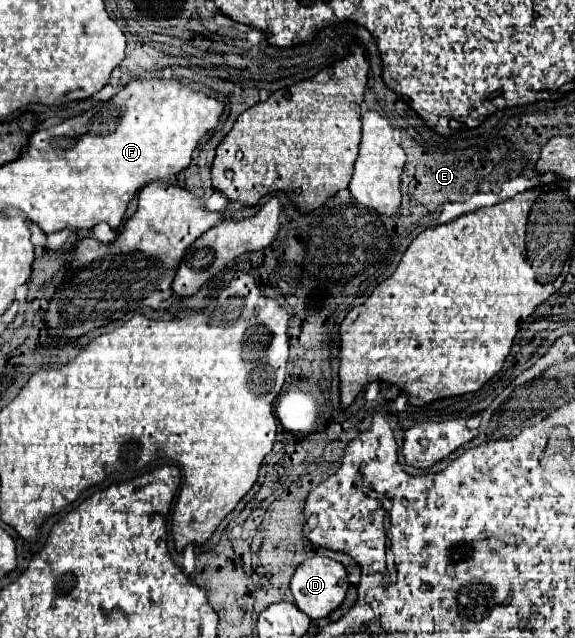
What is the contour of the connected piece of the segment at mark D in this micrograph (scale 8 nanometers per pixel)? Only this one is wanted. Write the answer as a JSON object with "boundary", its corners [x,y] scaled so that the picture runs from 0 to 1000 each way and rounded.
{"boundary":[[[546,870],[515,889],[515,895],[504,908],[504,926],[511,933],[511,945],[518,948],[522,958],[529,958],[539,970],[560,970],[598,942],[598,933],[605,926],[605,901],[602,901],[602,892],[595,882],[588,882],[574,873]]]}

